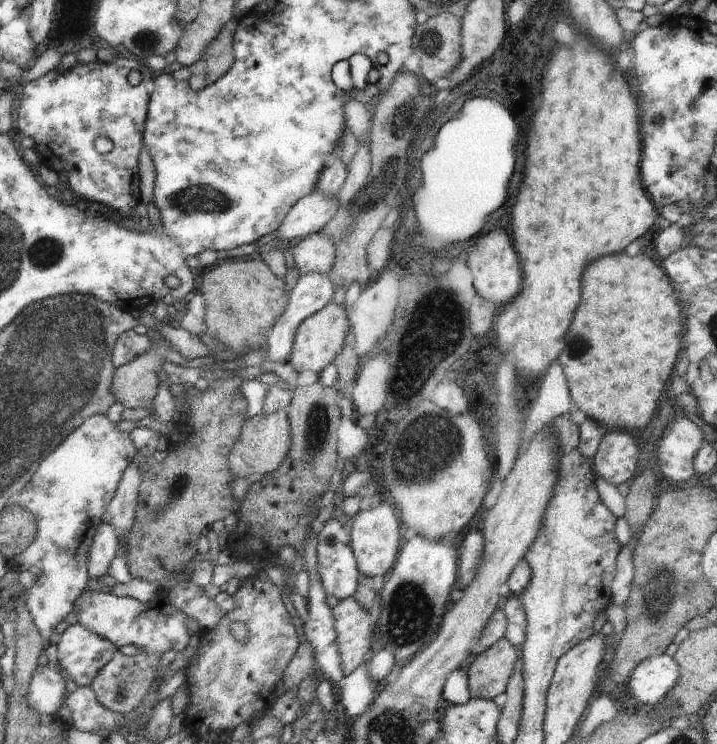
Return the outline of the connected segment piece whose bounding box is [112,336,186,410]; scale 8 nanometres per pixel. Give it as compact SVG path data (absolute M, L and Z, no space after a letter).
M163 337L153 338L152 346L146 354L140 354L138 358L132 360L129 364L123 365L122 367L115 370L113 392L116 396L116 401L122 404L123 408L146 408L151 410L152 400L154 400L157 388L160 382L160 376L162 372L162 364L165 362L178 364L186 364L186 360L180 356L180 352L176 350L174 343L168 341Z

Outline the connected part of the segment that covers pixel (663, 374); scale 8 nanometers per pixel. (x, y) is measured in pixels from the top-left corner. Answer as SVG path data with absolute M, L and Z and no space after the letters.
M618 252L618 254L602 256L600 260L590 262L584 268L584 272L582 272L582 302L578 304L576 314L574 314L574 320L570 324L570 330L568 330L570 336L566 336L566 348L558 356L558 362L560 362L562 370L564 370L564 376L566 376L566 382L568 382L569 394L572 396L574 404L595 422L602 422L602 424L608 425L610 428L626 428L626 430L630 430L637 435L648 426L656 414L654 412L656 412L658 400L660 400L660 396L664 392L664 386L670 380L670 374L674 370L676 360L680 359L678 358L678 352L680 352L680 336L683 336L685 332L685 329L682 328L682 314L680 306L678 306L675 289L664 272L658 264L654 264L650 258L646 258L642 254L630 258L624 252Z

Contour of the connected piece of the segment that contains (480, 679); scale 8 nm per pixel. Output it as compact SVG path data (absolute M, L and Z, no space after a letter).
M505 637L477 655L467 674L471 699L494 700L504 694L519 657L520 648L514 647Z

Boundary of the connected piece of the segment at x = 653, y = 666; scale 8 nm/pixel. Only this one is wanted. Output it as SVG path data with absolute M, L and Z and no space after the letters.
M672 656L648 658L632 672L628 693L644 704L658 704L678 682L680 670Z

